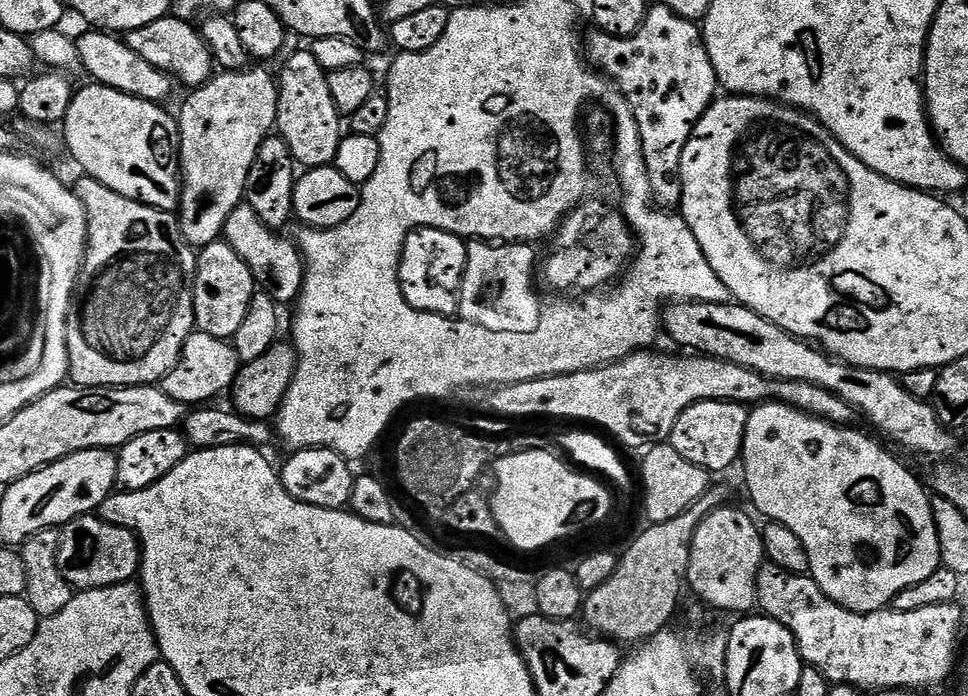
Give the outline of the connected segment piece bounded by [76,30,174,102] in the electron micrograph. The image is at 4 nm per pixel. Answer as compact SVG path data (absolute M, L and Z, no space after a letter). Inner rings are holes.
M88 30L84 37L76 40L78 54L83 64L83 71L97 84L118 90L122 94L137 96L143 100L164 102L172 92L173 77L168 73L150 66L142 54L130 50L130 46L119 35L103 30Z

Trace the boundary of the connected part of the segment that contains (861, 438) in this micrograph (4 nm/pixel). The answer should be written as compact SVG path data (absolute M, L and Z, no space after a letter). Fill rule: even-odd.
M765 402L757 404L749 411L746 422L746 434L744 435L744 450L742 453L742 465L744 464L744 484L748 487L748 496L752 504L762 515L774 524L785 524L798 534L800 541L806 546L808 555L808 572L812 580L818 582L818 586L836 604L843 608L849 608L855 612L878 612L882 608L891 605L892 600L902 590L914 586L918 582L926 582L930 574L934 574L941 568L940 547L938 546L938 530L932 513L932 500L926 491L925 485L916 481L912 472L907 472L882 445L879 439L871 440L864 432L855 432L855 427L832 424L828 420L822 420L819 416L811 416L788 404L779 402Z

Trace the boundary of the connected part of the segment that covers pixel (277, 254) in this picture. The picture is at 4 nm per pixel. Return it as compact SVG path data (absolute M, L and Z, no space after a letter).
M247 202L239 204L234 214L230 214L223 235L234 254L238 254L238 258L242 258L242 262L250 266L257 285L269 292L281 306L299 300L300 293L304 291L304 255L293 241L291 244L284 236L286 235L266 226Z

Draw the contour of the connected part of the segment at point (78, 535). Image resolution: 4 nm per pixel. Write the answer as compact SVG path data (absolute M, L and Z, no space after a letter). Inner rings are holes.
M89 514L74 518L63 525L60 532L58 566L73 589L105 588L135 581L140 571L141 559L140 541L136 533L123 524L101 520L99 515Z

